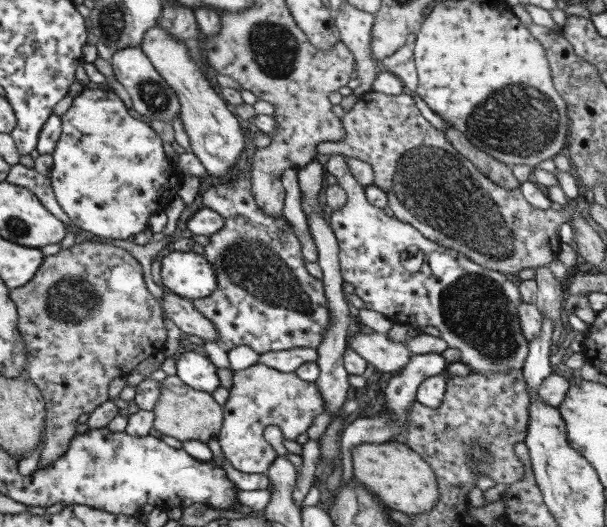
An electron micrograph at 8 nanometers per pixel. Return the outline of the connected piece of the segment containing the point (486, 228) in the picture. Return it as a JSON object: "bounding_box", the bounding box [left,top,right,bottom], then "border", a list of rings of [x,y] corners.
{"bounding_box":[315,90,569,274],"border":[[[370,90],[360,96],[357,96],[356,103],[348,112],[344,113],[341,120],[342,128],[344,129],[344,136],[342,140],[336,142],[320,142],[316,144],[315,153],[321,155],[342,154],[346,157],[354,157],[360,159],[362,162],[366,162],[373,171],[374,182],[380,190],[385,192],[387,196],[386,210],[396,220],[404,221],[406,224],[411,224],[412,228],[415,228],[424,238],[431,240],[439,245],[444,245],[444,248],[451,248],[454,251],[461,252],[468,260],[473,263],[479,264],[481,267],[489,268],[490,270],[508,274],[517,274],[522,268],[534,268],[537,266],[546,266],[551,260],[555,260],[558,247],[561,245],[557,232],[559,226],[563,222],[567,222],[567,212],[569,206],[555,206],[548,210],[538,210],[533,206],[530,206],[526,199],[520,194],[518,188],[514,190],[506,190],[505,188],[496,186],[491,181],[488,181],[470,162],[465,159],[459,152],[453,149],[453,146],[444,138],[443,132],[436,130],[420,112],[416,109],[413,95],[404,91],[398,96],[386,96],[380,92],[373,92]]]}

